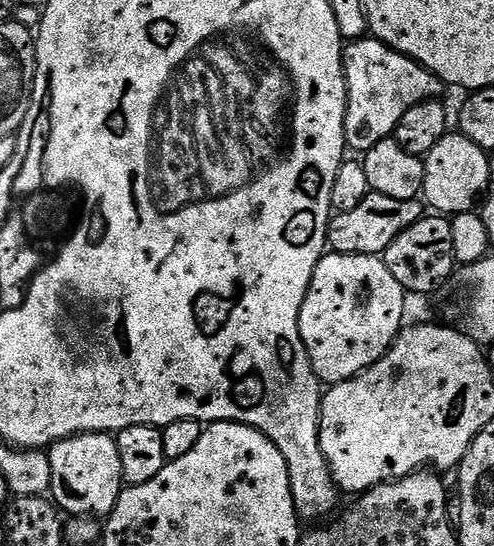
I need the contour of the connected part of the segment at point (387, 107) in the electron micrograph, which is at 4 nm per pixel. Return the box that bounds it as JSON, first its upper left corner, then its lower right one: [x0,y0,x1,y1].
[342,38,445,154]

